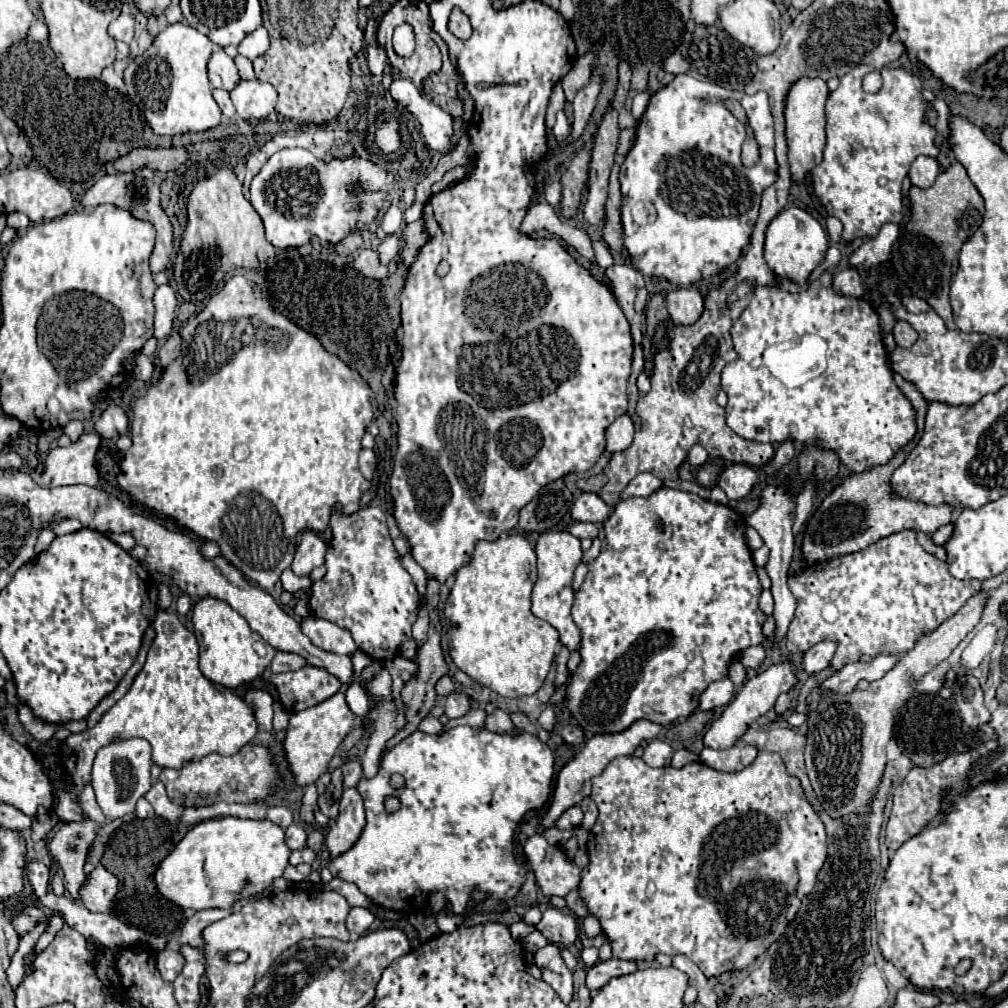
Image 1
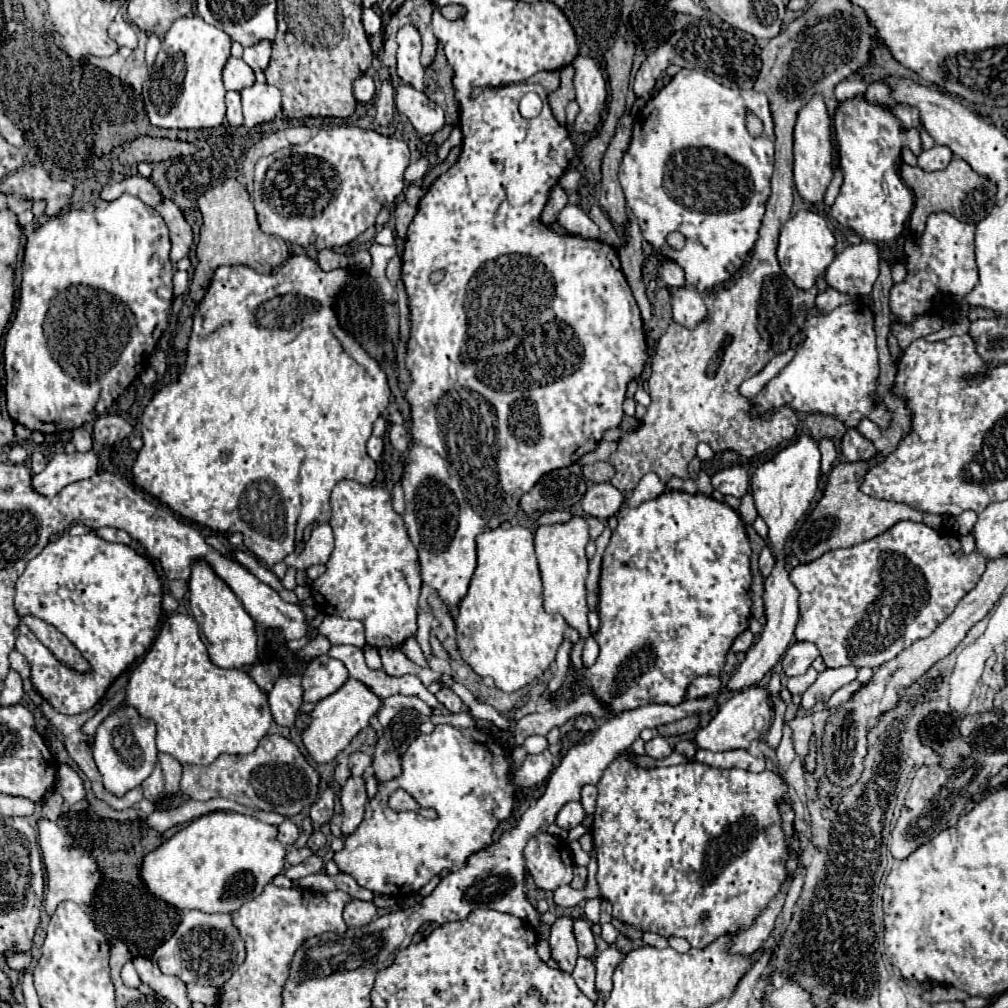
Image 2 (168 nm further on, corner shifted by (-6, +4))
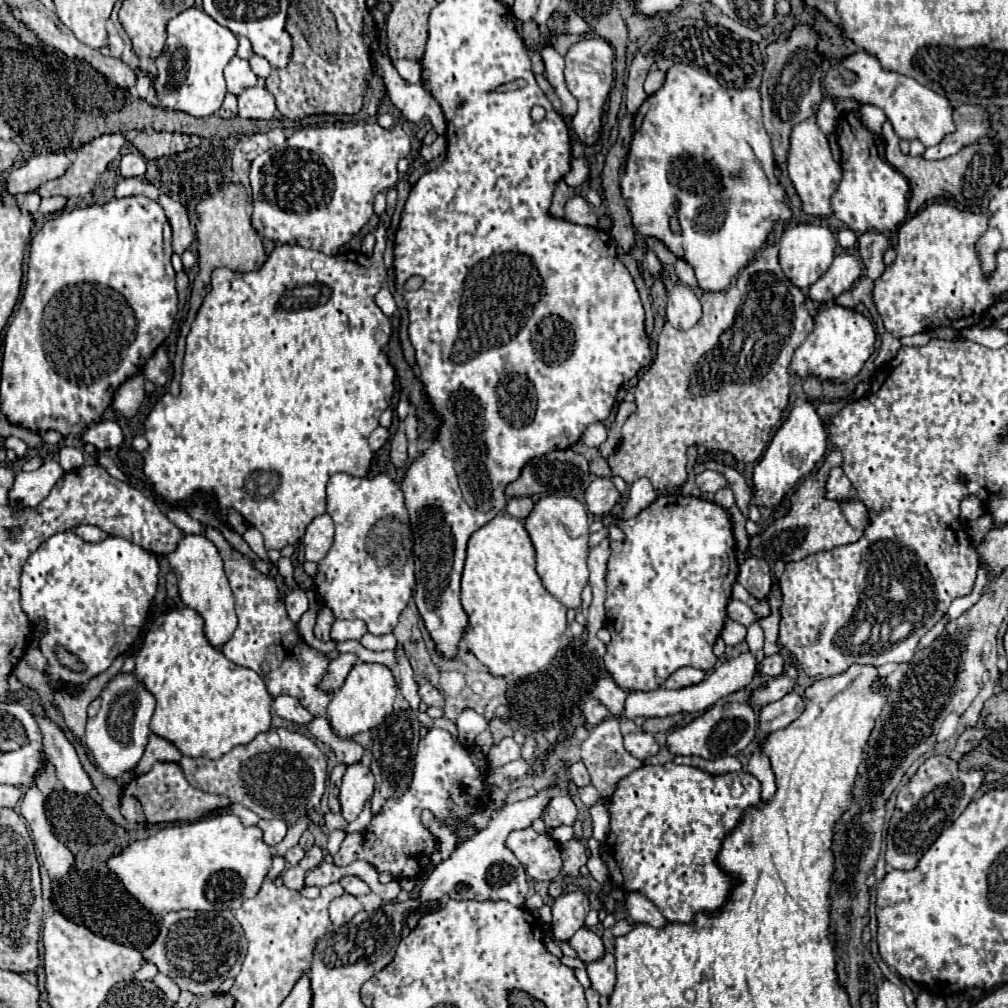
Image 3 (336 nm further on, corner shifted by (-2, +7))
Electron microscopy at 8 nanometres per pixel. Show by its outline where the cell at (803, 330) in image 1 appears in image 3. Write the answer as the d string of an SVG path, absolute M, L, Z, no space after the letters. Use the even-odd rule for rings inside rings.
M834 304L814 318L814 330L792 356L790 374L796 374L798 378L808 378L810 374L814 374L820 382L844 384L854 378L862 370L864 362L872 356L874 340L874 326L868 318L852 308Z

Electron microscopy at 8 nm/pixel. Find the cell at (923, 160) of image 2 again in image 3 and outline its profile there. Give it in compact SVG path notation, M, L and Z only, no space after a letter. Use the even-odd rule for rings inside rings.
M960 106L954 110L954 120L956 120L956 132L948 134L940 144L926 148L922 158L926 160L942 160L948 156L954 156L960 148L966 144L976 142L982 138L988 128L988 114L976 106Z

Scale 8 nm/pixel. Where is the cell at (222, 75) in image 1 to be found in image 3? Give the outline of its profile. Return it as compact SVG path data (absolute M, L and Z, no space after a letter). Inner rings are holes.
M234 56L224 68L224 78L228 84L228 92L236 96L246 88L256 86L256 74L250 70L248 60L242 60L238 56Z

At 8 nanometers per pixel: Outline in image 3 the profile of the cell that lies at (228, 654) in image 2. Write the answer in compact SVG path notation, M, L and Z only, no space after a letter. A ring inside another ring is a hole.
M186 534L178 544L176 552L168 554L170 568L178 576L178 590L182 602L196 610L204 618L204 636L214 648L222 648L234 634L238 626L238 618L234 612L234 594L230 590L228 578L224 574L222 558L216 546L206 536L192 536Z

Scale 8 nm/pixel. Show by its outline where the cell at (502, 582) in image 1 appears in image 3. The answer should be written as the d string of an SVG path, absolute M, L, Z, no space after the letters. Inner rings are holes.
M498 514L496 518L492 518L486 526L482 526L480 530L476 530L470 540L468 540L468 556L466 556L466 566L464 566L464 574L462 574L462 608L464 612L468 614L468 626L466 626L466 632L464 632L464 642L468 646L468 650L488 668L488 672L492 676L526 676L526 674L532 674L532 672L538 672L540 668L548 666L550 660L556 656L556 652L560 650L560 638L564 636L564 630L566 630L566 608L556 600L552 598L544 586L540 584L540 578L534 570L534 546L530 542L530 536L524 528L524 524L518 520L518 518L512 518L508 514Z

